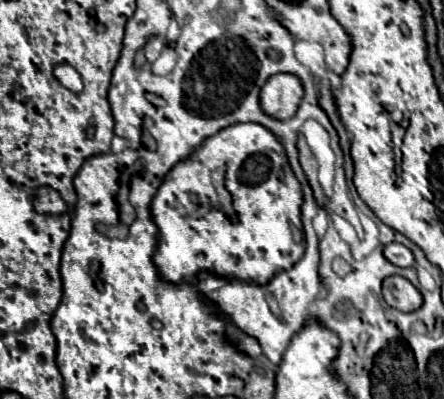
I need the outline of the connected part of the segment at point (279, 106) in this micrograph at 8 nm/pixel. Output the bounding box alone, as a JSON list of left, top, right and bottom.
[261,74,303,120]

